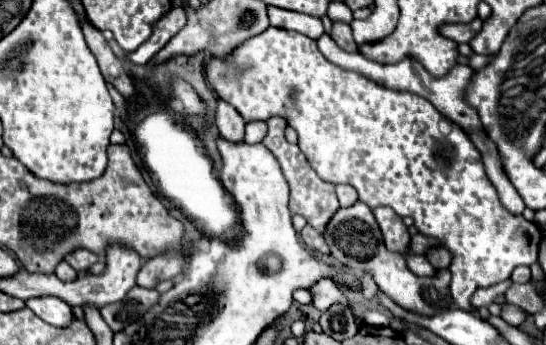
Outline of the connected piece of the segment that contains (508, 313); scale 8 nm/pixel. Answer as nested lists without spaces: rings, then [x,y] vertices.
[[[507,303],[503,304],[500,314],[503,320],[515,327],[518,327],[525,321],[526,315],[527,313],[523,309]]]

